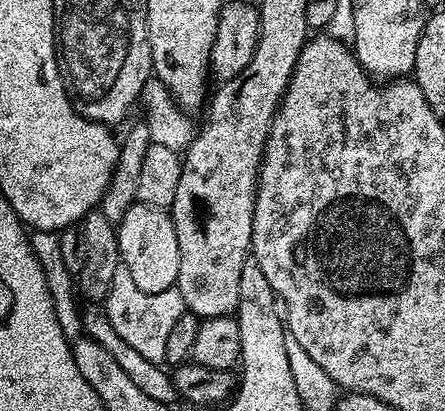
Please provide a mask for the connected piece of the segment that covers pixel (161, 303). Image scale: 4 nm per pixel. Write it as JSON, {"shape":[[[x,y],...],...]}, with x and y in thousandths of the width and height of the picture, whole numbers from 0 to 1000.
{"shape":[[[270,647],[265,664],[256,664],[256,684],[243,706],[243,725],[231,730],[229,745],[247,771],[247,791],[265,800],[265,820],[292,839],[292,849],[310,849],[319,869],[339,883],[369,883],[373,827],[382,822],[382,800],[400,783],[400,771],[418,764],[418,749],[404,710],[389,703],[364,713],[319,713],[292,676],[292,655]]]}

